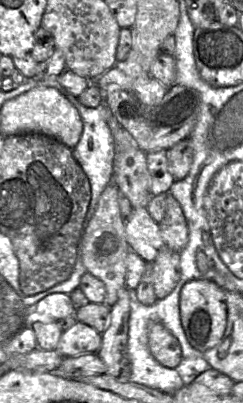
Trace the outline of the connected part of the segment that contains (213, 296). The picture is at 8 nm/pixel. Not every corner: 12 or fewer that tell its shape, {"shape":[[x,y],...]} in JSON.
{"shape":[[191,280],[180,294],[189,344],[215,347],[227,325],[222,289]]}

